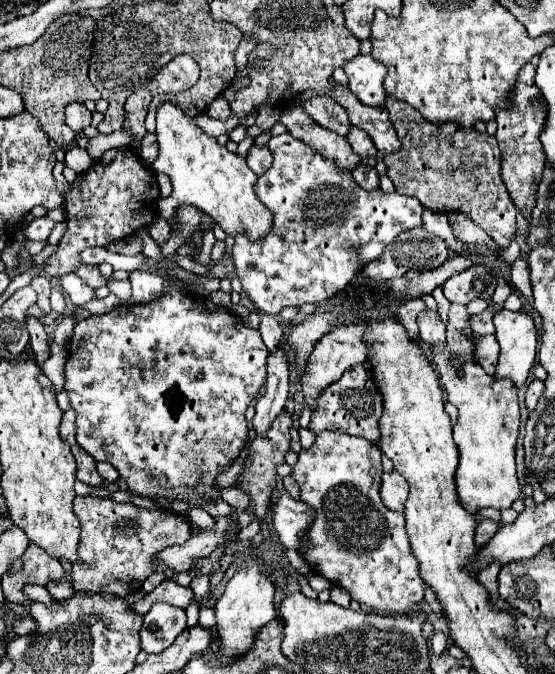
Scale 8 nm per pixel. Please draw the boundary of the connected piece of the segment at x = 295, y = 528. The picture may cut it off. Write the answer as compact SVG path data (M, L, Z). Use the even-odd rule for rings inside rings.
M282 492L272 506L272 524L286 548L300 548L298 534L302 534L314 518L314 512L308 504L294 500L288 492Z

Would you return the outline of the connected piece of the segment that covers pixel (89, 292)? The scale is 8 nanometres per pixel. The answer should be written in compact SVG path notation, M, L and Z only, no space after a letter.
M76 274L60 276L60 288L64 290L64 294L68 296L68 300L74 306L82 306L82 304L94 300L94 290L88 284L84 284Z

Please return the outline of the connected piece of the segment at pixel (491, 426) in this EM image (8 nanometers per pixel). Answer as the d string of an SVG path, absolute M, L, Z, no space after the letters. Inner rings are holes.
M452 304L450 306L450 318L446 322L446 344L436 346L432 344L432 364L438 372L440 384L446 392L446 398L458 408L460 416L454 424L454 442L460 448L460 464L456 470L456 490L458 498L464 504L468 512L478 512L478 508L490 506L496 510L510 508L510 504L520 496L520 484L516 478L516 464L514 464L514 446L518 438L520 426L520 406L518 406L518 390L510 378L496 378L490 374L484 374L480 364L476 362L474 348L476 348L476 334L470 328L470 314L466 306Z

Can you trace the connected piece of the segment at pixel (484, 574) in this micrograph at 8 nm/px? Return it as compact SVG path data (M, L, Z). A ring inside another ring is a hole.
M492 562L492 564L488 564L484 570L478 572L478 576L480 576L478 582L486 586L486 590L490 592L492 602L498 600L498 572L500 572L500 568L502 568L500 562Z

